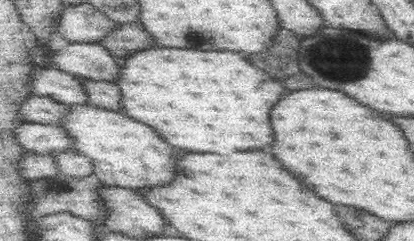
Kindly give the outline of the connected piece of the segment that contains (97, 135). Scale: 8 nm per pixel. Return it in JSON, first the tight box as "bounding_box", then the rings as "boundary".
{"bounding_box":[64,106,187,191],"boundary":[[[72,106],[76,112],[64,125],[71,129],[72,135],[78,142],[78,150],[83,154],[94,158],[96,171],[94,172],[101,180],[107,182],[111,187],[139,191],[143,189],[161,188],[171,186],[181,176],[181,158],[187,154],[181,148],[175,148],[167,142],[162,134],[155,128],[135,120],[131,116],[95,107]]]}

